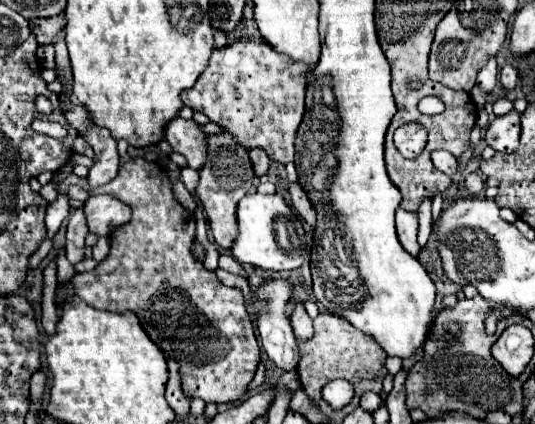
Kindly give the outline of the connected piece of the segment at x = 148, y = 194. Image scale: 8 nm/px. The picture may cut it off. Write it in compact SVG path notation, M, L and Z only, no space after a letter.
M134 157L120 167L118 175L110 183L96 189L90 187L86 179L74 173L60 181L60 189L64 193L70 185L80 185L90 195L106 193L132 207L132 219L126 225L114 229L114 233L110 235L110 255L102 263L98 263L96 269L88 273L76 273L72 277L72 285L76 295L92 307L134 313L150 339L162 347L164 355L174 357L180 363L182 391L186 397L200 397L214 403L236 403L248 391L248 385L254 379L260 363L260 347L254 335L254 327L248 317L242 291L222 285L216 273L204 269L204 265L192 255L190 247L196 239L194 215L174 199L172 183L166 171L160 167L162 165L150 163L144 157Z

